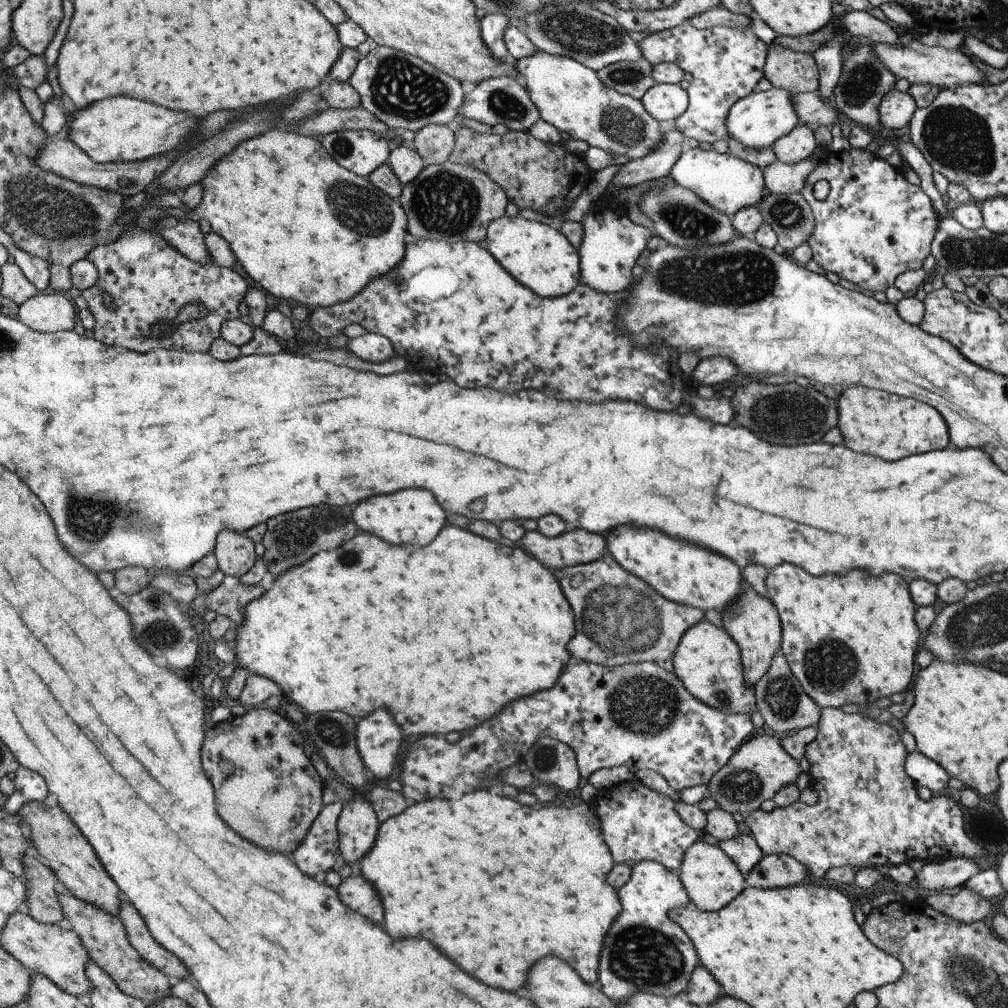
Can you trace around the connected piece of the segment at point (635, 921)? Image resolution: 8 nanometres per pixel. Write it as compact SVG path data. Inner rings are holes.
M643 860L634 864L631 877L617 890L622 908L616 920L609 926L606 944L600 953L598 976L602 984L602 992L615 1003L623 1002L634 993L652 993L665 997L684 994L692 971L699 962L698 953L690 937L673 920L668 913L672 909L685 907L691 900L678 877L664 865L656 861Z

